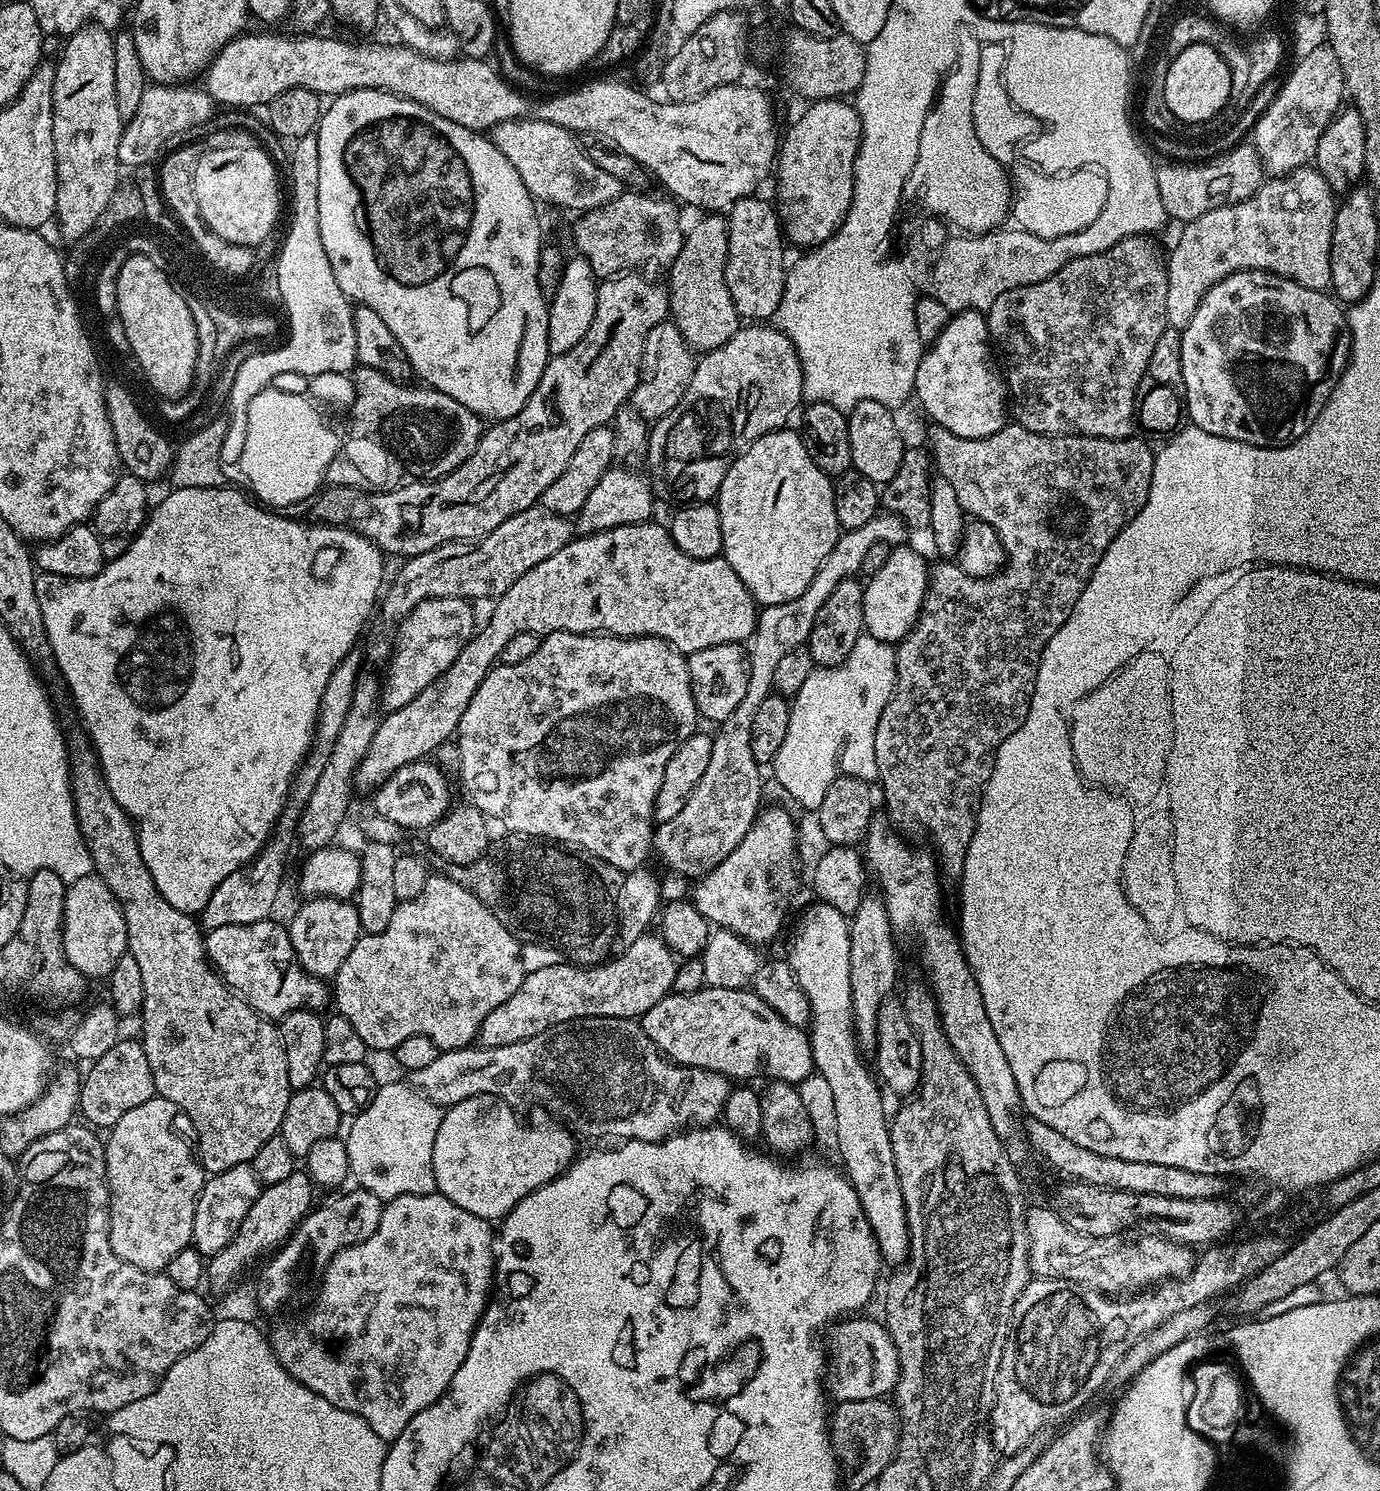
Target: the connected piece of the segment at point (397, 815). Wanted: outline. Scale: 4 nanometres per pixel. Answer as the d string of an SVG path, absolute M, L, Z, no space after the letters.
M427 759L415 760L412 764L402 766L386 782L371 793L375 815L390 819L405 830L421 828L427 830L441 820L448 809L453 807L452 788L444 777L444 772Z

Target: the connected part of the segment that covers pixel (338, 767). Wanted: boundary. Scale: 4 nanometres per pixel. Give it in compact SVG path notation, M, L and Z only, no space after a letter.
M362 674L356 679L354 696L350 702L350 712L342 722L342 730L338 733L338 742L334 742L334 750L330 750L330 758L314 786L314 794L304 807L298 825L298 844L304 848L317 848L323 850L333 843L336 831L348 812L348 795L354 789L356 767L366 758L366 750L370 750L370 742L378 730L382 719L382 705L380 694L382 684L379 679L368 674Z

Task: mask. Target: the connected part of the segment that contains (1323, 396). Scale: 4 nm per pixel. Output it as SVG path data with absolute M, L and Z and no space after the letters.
M1262 270L1235 272L1222 278L1222 282L1210 286L1198 310L1194 310L1194 318L1190 318L1188 325L1182 329L1180 337L1182 338L1180 357L1182 358L1182 382L1187 419L1195 427L1206 430L1206 434L1246 442L1250 446L1259 448L1280 448L1283 444L1292 444L1298 438L1302 438L1306 430L1310 430L1314 418L1322 414L1322 406L1326 406L1334 386L1340 380L1340 375L1347 368L1352 351L1352 335L1348 332L1345 309L1327 291L1310 290L1306 286L1298 286L1298 282L1288 280L1285 276Z

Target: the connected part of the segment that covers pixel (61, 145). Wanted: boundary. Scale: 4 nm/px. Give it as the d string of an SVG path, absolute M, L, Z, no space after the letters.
M89 22L63 41L64 57L56 64L56 77L52 83L52 117L54 118L54 158L56 159L56 173L58 174L58 198L56 199L55 223L60 223L60 232L68 240L80 242L85 229L99 225L104 212L111 206L111 199L114 198L115 190L122 183L122 165L118 158L118 142L124 133L125 121L118 110L118 102L114 102L114 42L113 33L109 29L100 27L95 22Z

